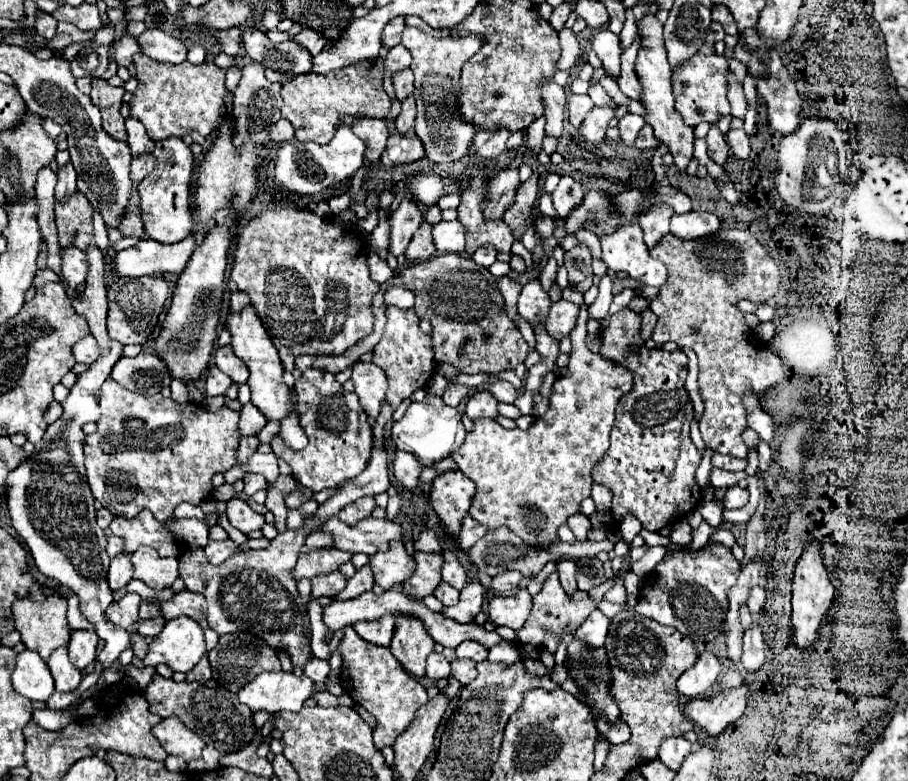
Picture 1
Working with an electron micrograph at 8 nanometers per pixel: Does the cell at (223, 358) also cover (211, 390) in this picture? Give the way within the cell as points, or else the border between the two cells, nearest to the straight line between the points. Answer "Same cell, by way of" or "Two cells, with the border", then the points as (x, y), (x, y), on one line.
Two cells, with the border (213, 364), (218, 369), (220, 369), (222, 373), (228, 375), (228, 377), (230, 377), (230, 379), (233, 382)

